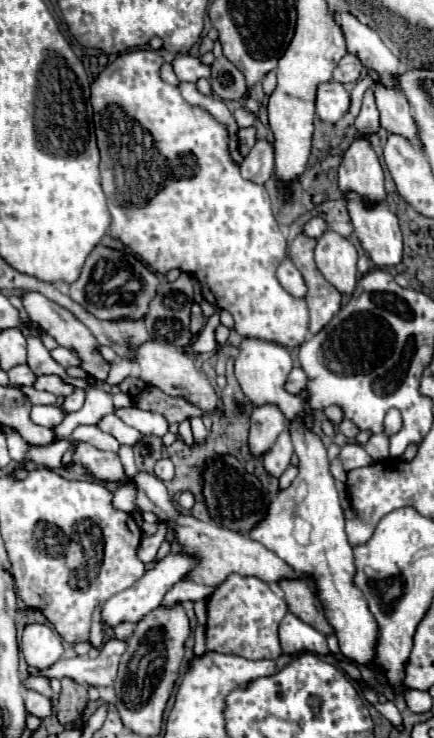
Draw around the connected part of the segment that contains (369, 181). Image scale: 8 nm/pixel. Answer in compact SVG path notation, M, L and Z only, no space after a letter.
M367 136L355 138L343 154L339 166L339 188L343 194L353 190L369 202L385 200L383 168Z

